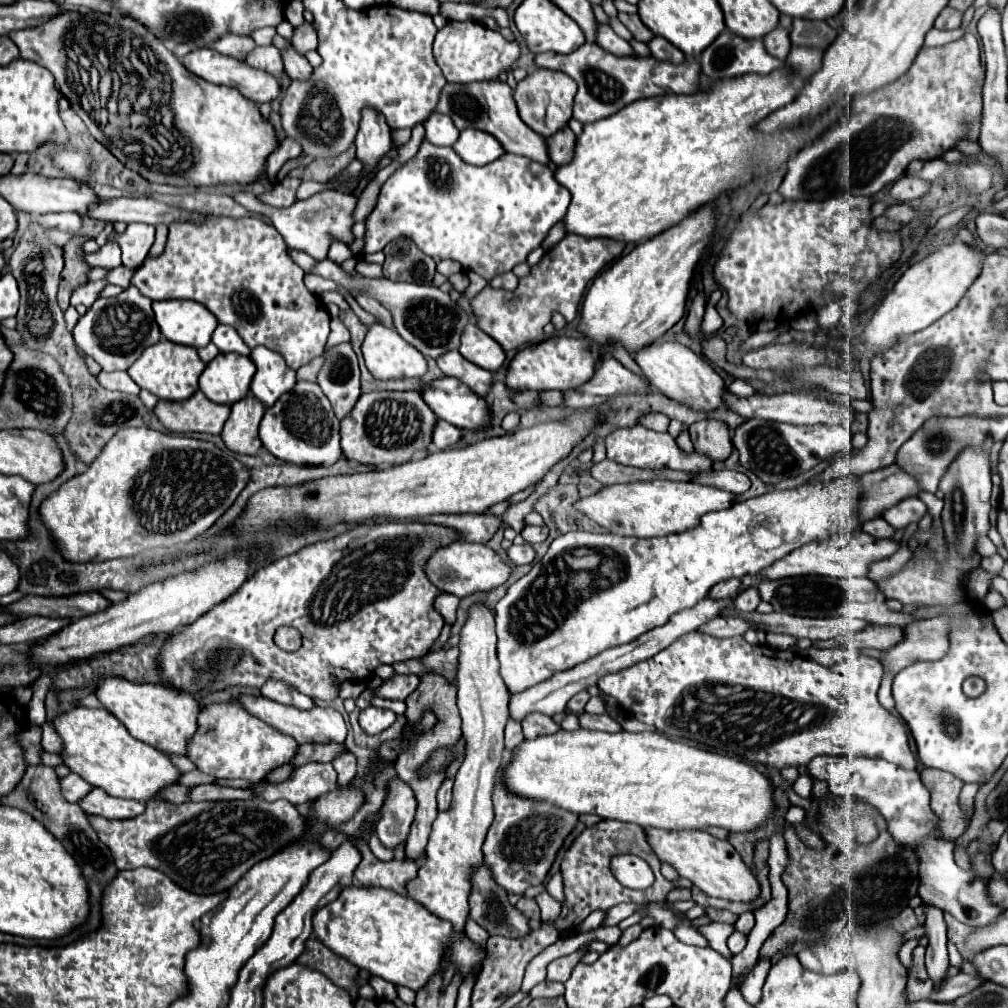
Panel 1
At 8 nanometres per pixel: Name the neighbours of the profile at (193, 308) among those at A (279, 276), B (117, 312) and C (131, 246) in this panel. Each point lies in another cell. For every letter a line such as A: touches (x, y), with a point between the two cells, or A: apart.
A: touches (192, 300)
B: touches (155, 319)
C: apart

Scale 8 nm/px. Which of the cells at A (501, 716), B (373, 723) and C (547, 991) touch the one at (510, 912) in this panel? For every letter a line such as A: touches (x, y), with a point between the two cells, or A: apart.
A: touches (470, 886)
B: apart
C: apart

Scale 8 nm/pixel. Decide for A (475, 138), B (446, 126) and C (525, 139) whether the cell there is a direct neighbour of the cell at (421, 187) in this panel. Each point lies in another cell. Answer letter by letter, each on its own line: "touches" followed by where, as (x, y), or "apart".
A: touches (472, 163)
B: touches (435, 144)
C: touches (526, 157)

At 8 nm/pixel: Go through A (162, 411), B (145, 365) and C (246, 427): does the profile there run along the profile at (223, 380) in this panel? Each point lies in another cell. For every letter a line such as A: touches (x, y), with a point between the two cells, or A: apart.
A: touches (211, 400)
B: touches (200, 375)
C: touches (239, 399)

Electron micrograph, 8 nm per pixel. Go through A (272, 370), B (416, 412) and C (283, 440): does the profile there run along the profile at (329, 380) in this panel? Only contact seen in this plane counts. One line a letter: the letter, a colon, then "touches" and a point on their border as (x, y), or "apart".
A: apart
B: touches (352, 407)
C: touches (329, 400)

